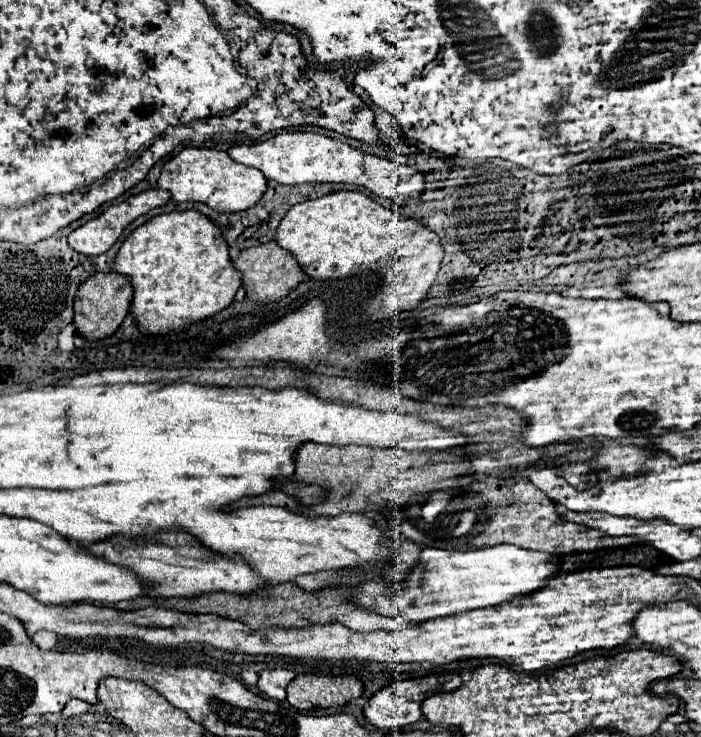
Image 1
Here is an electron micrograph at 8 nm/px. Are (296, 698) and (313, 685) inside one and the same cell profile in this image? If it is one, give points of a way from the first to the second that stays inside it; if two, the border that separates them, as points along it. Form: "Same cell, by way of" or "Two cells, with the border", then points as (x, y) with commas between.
Same cell, by way of (306, 695)

